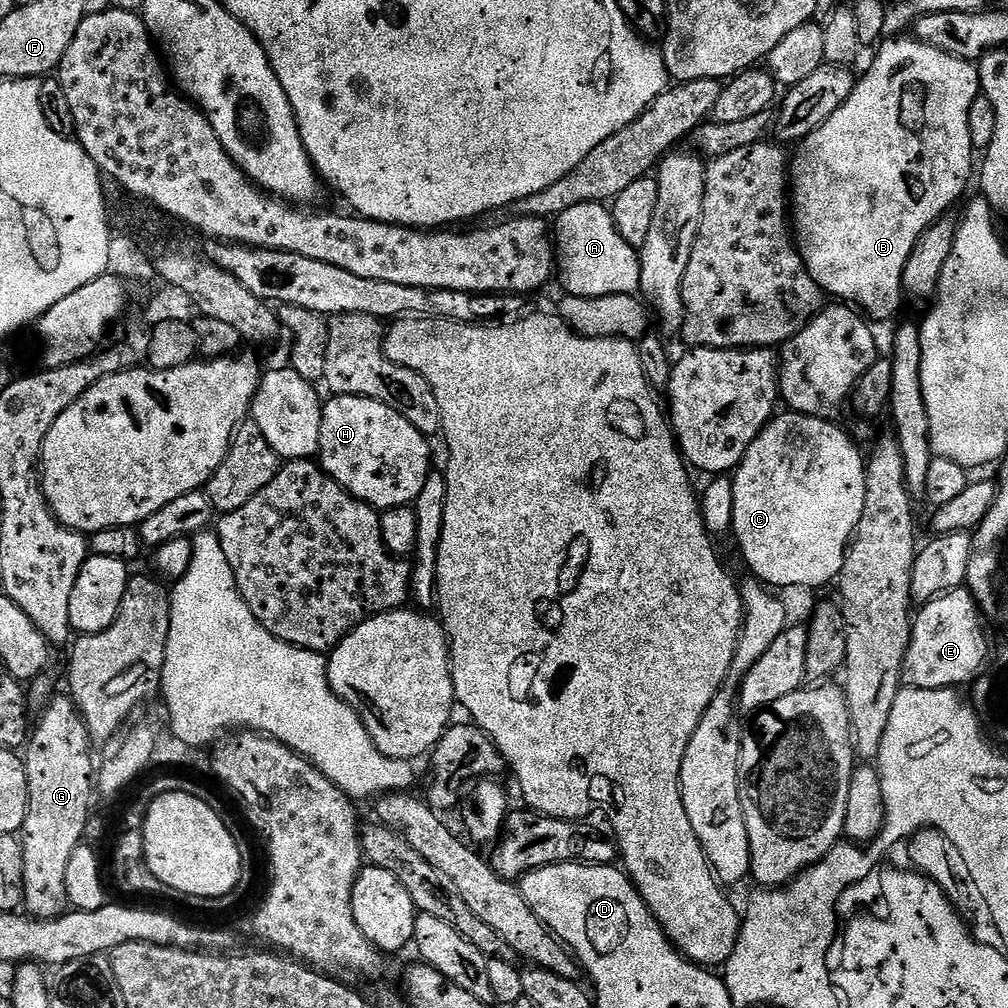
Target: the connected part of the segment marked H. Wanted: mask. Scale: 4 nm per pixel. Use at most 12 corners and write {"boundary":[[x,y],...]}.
{"boundary":[[365,396],[323,405],[318,463],[377,510],[415,505],[432,448]]}

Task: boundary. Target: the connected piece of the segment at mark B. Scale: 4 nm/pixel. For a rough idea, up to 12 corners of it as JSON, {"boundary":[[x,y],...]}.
{"boundary":[[885,39],[790,160],[814,282],[873,321],[973,179],[980,69]]}

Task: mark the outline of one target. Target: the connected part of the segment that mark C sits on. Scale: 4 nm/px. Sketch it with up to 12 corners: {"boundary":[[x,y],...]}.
{"boundary":[[785,411],[734,470],[731,535],[757,581],[837,579],[866,456]]}

